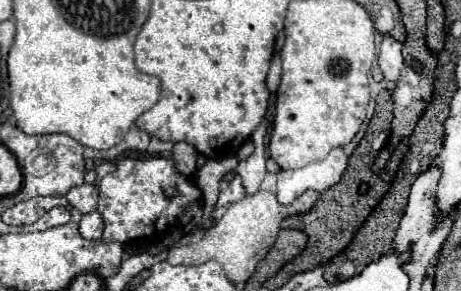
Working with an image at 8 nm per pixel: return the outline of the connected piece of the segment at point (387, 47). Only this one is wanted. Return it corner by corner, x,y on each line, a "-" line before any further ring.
384,36
384,40
382,40
380,54
378,54
378,64
382,68
384,80
392,80
392,82
398,80
400,70
404,66
404,60
402,60
402,44
396,42
392,36

